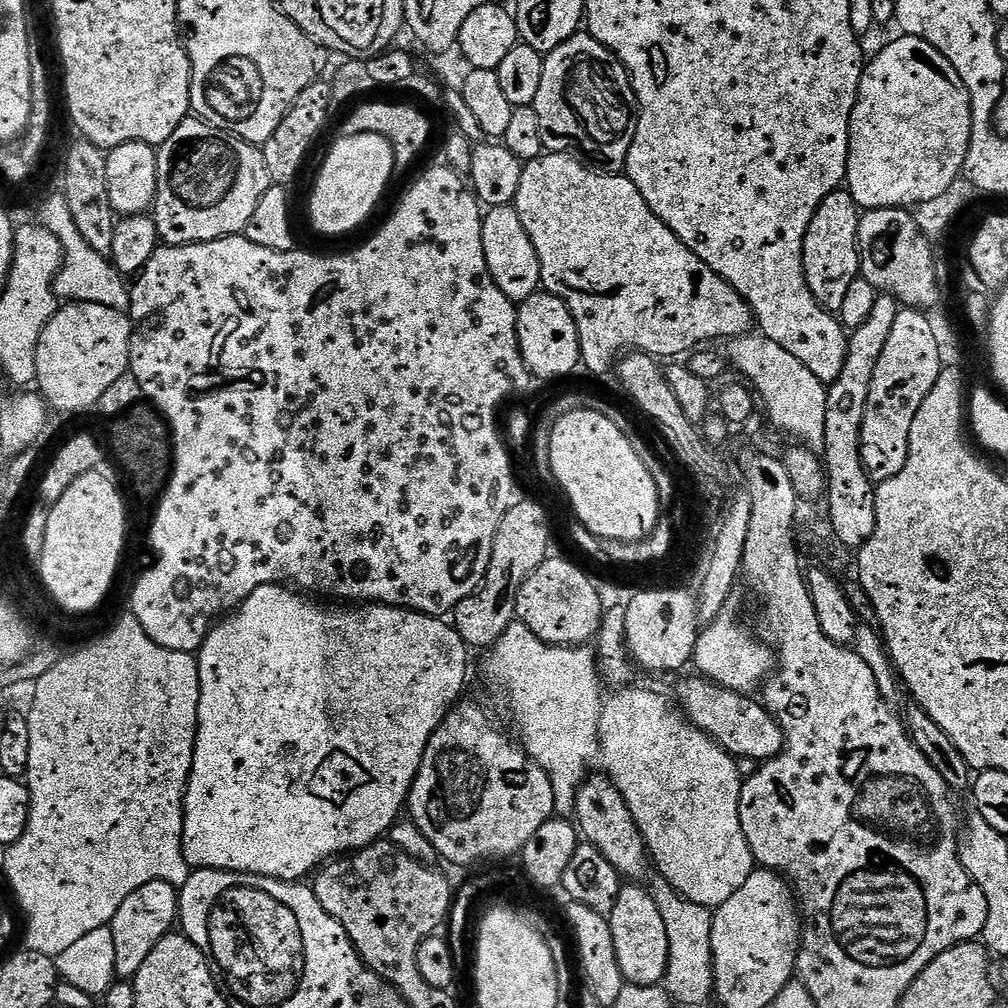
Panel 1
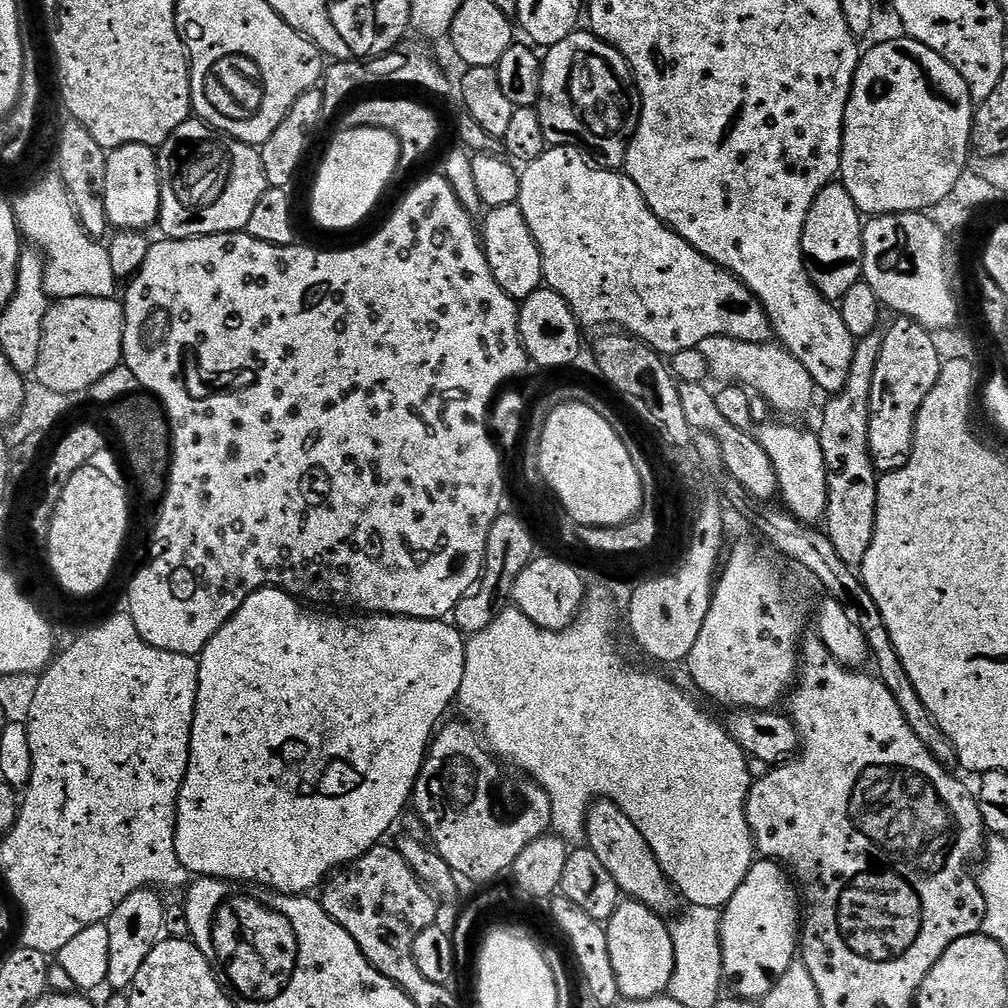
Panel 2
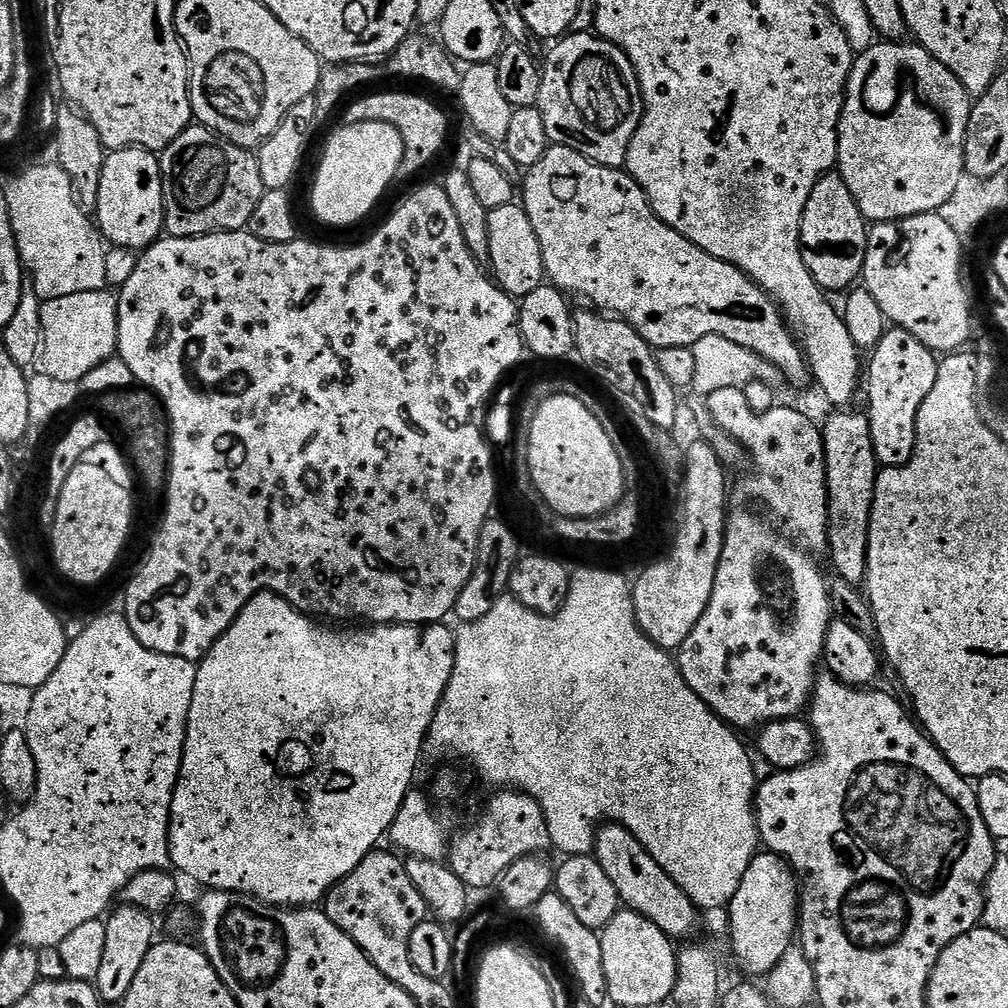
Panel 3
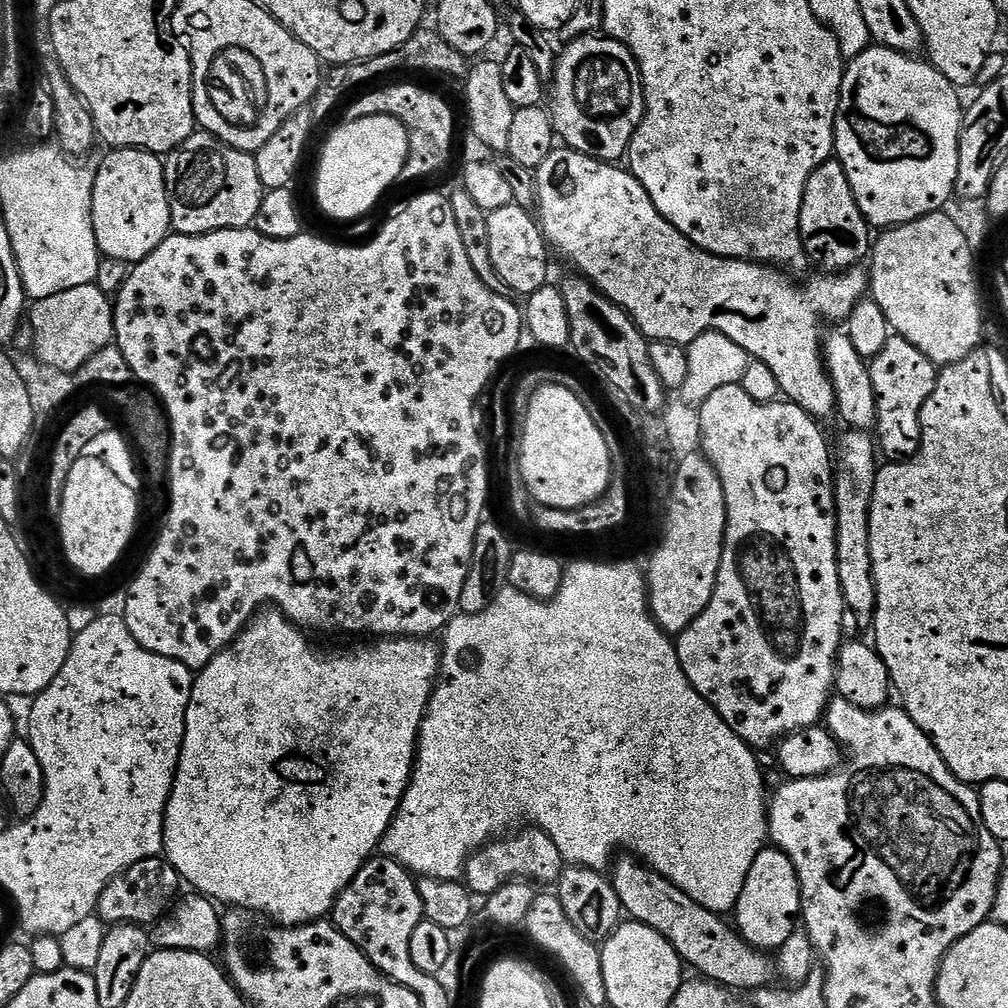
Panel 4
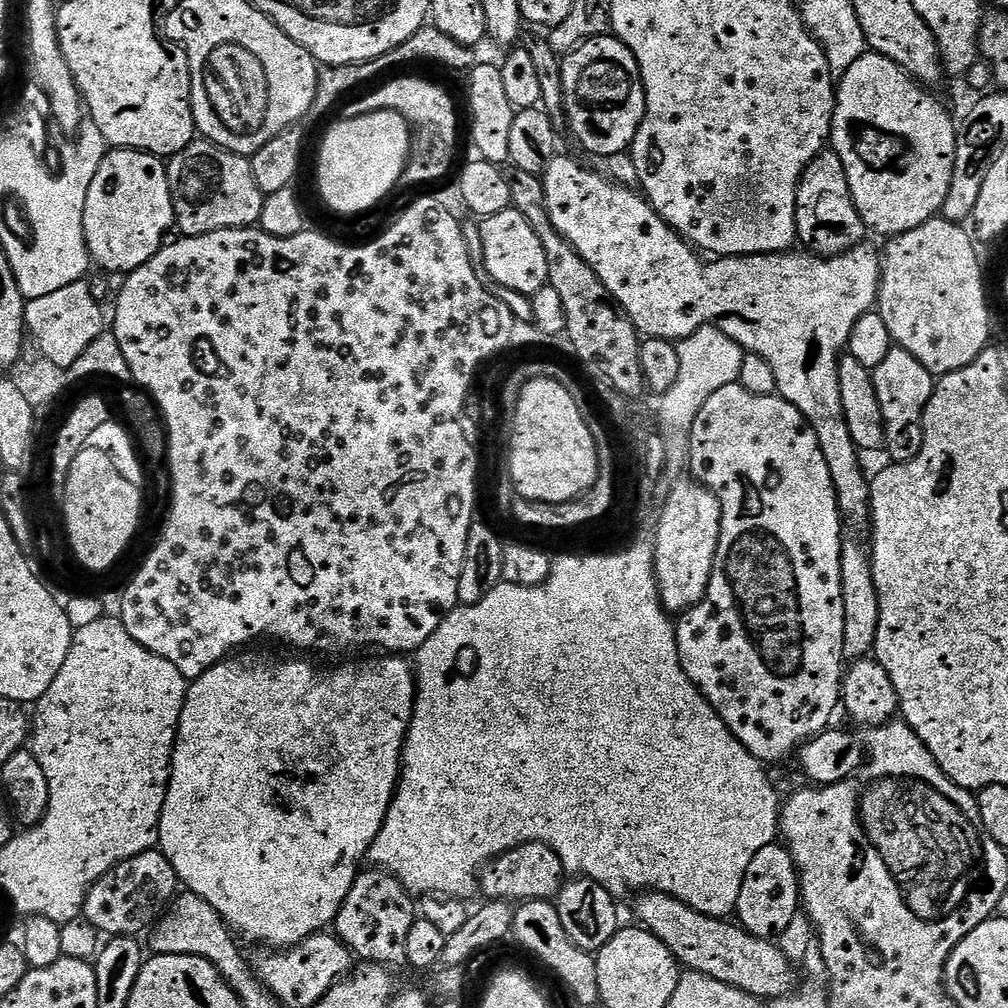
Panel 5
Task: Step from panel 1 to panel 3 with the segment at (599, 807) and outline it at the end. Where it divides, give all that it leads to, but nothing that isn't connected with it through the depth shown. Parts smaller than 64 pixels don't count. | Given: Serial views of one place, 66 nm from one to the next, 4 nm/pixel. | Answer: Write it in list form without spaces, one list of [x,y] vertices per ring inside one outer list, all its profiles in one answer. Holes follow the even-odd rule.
[[[605,823],[597,831],[594,855],[602,870],[606,870],[610,882],[614,882],[614,890],[618,890],[621,905],[627,911],[642,914],[642,918],[654,922],[658,930],[673,938],[688,936],[695,930],[696,922],[698,926],[698,909],[692,899],[677,886],[670,874],[666,874],[666,870],[662,870],[662,866],[658,866],[658,862],[654,862],[630,830],[621,824]]]

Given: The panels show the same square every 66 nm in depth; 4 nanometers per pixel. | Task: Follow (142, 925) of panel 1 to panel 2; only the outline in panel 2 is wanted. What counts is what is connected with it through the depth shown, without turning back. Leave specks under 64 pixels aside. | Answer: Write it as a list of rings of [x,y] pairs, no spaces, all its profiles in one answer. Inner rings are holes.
[[[142,888],[130,894],[120,902],[110,918],[105,921],[109,935],[108,970],[106,984],[111,991],[124,992],[131,989],[139,967],[146,962],[146,957],[154,945],[163,937],[164,904],[155,889]]]

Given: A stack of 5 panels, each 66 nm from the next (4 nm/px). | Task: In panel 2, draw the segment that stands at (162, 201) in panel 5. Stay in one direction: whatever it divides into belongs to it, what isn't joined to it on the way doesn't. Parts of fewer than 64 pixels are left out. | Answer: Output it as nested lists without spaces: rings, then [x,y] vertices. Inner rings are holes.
[[[127,144],[108,152],[106,162],[106,218],[113,229],[144,232],[160,219],[160,162],[155,148]]]

